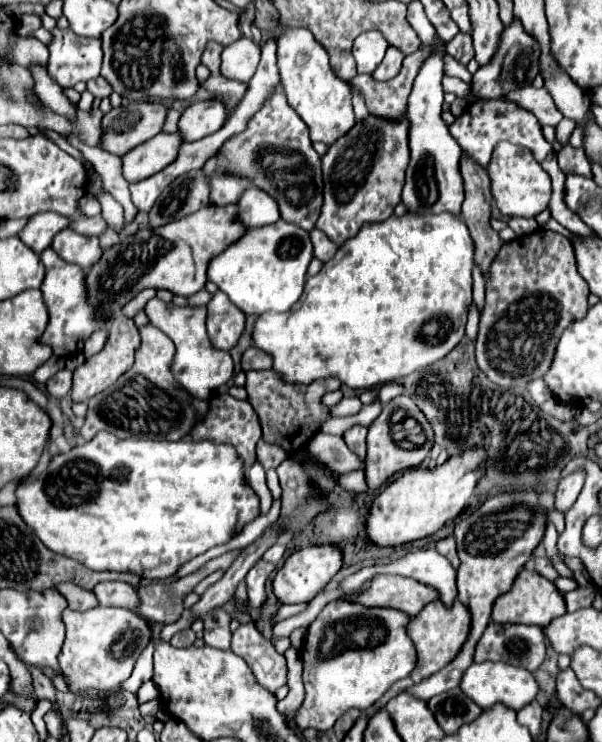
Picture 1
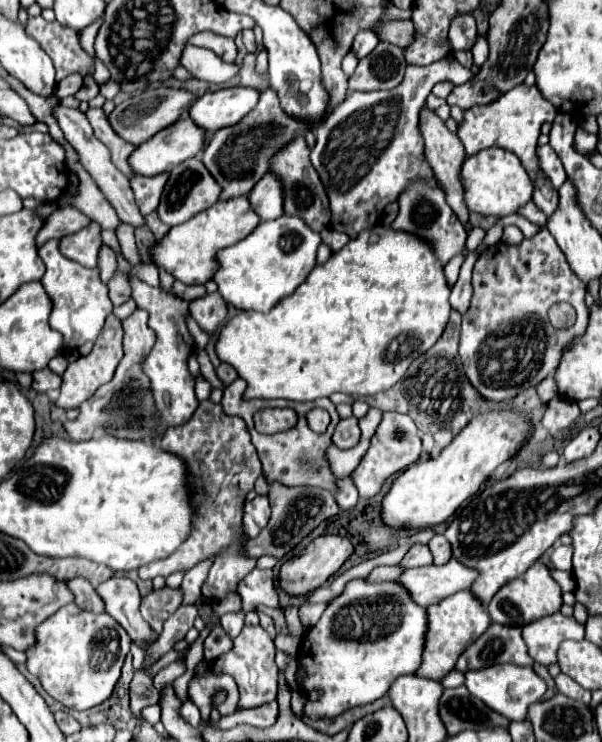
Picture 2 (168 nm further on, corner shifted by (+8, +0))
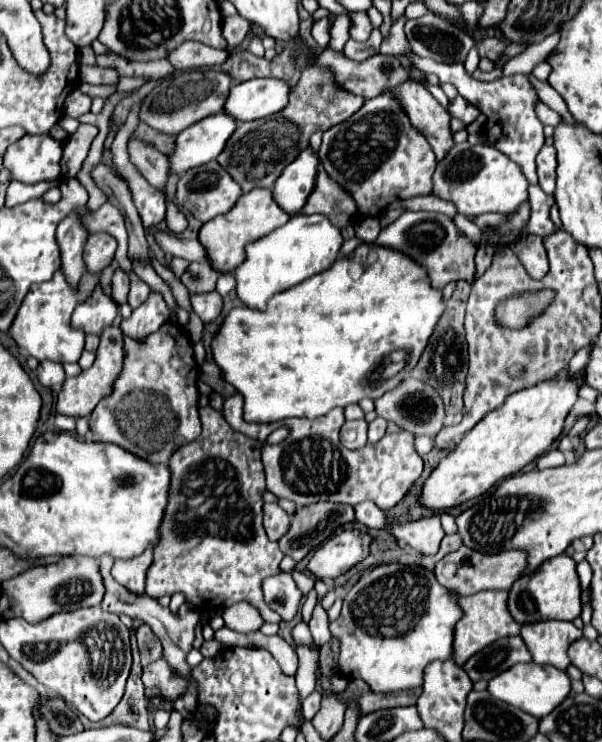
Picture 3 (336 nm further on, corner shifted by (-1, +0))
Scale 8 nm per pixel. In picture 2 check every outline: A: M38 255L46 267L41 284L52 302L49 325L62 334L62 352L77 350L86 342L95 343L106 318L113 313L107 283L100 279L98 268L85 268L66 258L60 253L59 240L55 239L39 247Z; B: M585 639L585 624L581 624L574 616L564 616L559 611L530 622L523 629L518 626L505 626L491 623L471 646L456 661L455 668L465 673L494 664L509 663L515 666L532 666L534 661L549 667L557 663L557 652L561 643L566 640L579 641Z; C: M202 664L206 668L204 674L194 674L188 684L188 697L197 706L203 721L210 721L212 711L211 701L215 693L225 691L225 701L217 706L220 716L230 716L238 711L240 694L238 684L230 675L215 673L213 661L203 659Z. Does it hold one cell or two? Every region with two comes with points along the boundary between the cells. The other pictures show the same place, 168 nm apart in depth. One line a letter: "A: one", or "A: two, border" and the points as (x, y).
A: one
B: two, border (522, 629), (523, 642), (527, 652), (534, 660)
C: one

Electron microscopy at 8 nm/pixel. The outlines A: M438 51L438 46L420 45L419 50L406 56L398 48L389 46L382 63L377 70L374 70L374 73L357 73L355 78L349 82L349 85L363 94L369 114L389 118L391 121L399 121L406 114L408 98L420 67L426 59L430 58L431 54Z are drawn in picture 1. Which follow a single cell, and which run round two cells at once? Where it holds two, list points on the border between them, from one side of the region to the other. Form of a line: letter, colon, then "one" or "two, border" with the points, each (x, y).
A: two, border (405, 55), (400, 70), (390, 79), (378, 81), (371, 73)

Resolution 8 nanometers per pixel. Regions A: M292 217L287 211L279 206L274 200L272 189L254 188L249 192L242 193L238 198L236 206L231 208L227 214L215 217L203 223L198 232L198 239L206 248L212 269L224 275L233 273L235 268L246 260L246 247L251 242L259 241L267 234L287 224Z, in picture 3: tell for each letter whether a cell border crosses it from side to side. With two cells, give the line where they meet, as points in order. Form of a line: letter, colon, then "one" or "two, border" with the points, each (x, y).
A: one

